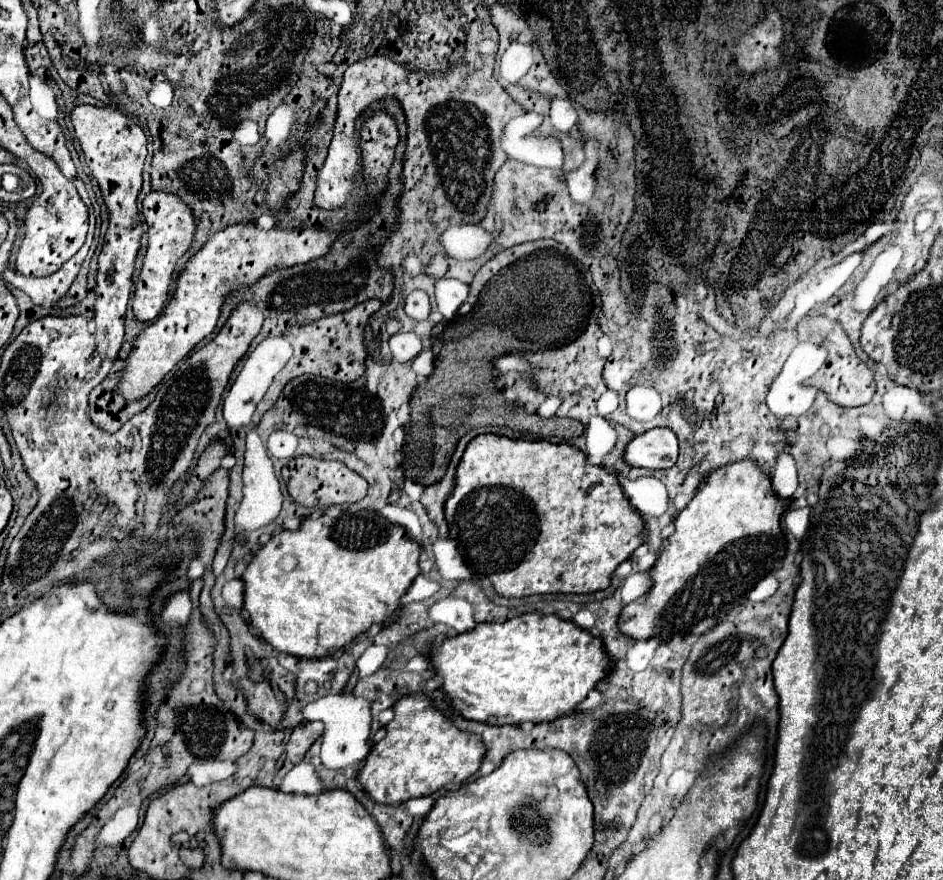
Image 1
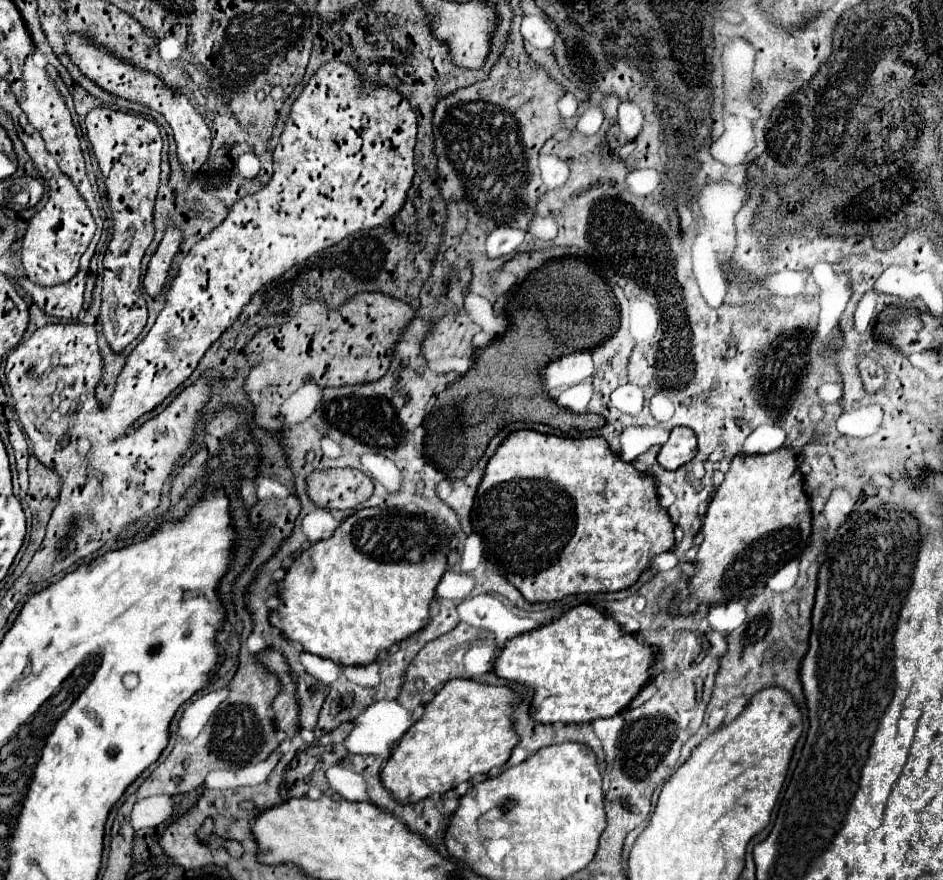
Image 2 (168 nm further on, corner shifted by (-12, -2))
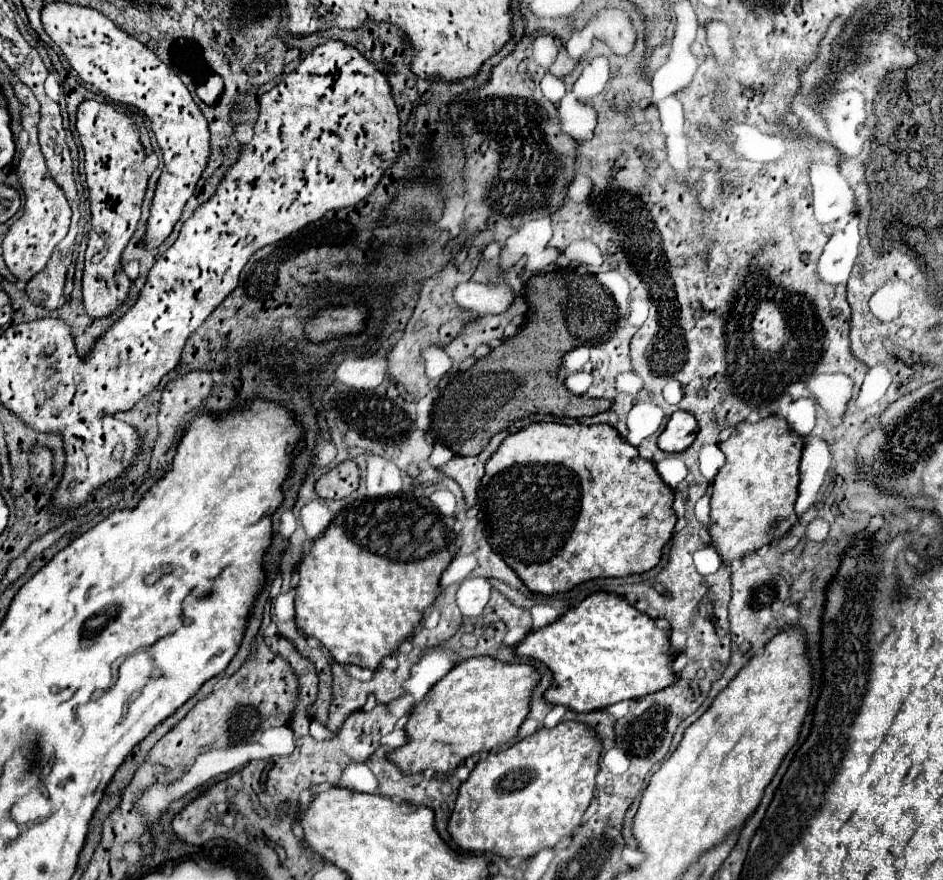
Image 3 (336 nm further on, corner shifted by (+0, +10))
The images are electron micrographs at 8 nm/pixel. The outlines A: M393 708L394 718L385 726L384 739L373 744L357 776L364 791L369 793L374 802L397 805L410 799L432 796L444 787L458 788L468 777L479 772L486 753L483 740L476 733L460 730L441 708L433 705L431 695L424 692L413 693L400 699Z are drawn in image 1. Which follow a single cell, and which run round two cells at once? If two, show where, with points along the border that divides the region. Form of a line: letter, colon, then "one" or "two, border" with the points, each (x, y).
A: one

